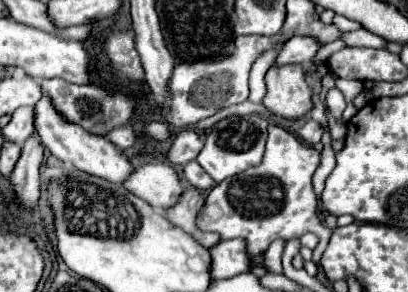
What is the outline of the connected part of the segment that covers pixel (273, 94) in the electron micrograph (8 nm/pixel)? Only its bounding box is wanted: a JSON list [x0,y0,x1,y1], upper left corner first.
[262,64,312,120]

